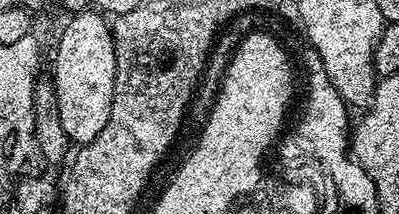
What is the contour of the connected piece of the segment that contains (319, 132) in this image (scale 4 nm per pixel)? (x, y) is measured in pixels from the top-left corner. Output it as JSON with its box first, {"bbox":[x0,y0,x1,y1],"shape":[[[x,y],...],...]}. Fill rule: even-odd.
{"bbox":[282,47,351,175],"shape":[[[308,47],[302,55],[302,61],[308,75],[308,93],[303,113],[298,117],[296,133],[290,133],[282,147],[282,161],[288,173],[294,175],[310,175],[308,165],[302,163],[324,163],[328,159],[341,160],[350,155],[351,120],[348,121],[349,106],[338,93],[326,74],[325,64],[316,49]]]}

